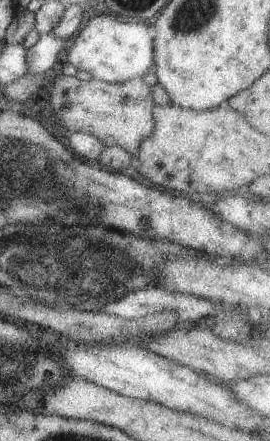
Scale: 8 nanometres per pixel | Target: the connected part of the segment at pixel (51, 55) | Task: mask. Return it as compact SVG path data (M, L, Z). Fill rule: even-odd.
M52 33L40 35L35 45L27 49L27 74L46 73L59 60L58 55L67 46L68 40L61 40Z

